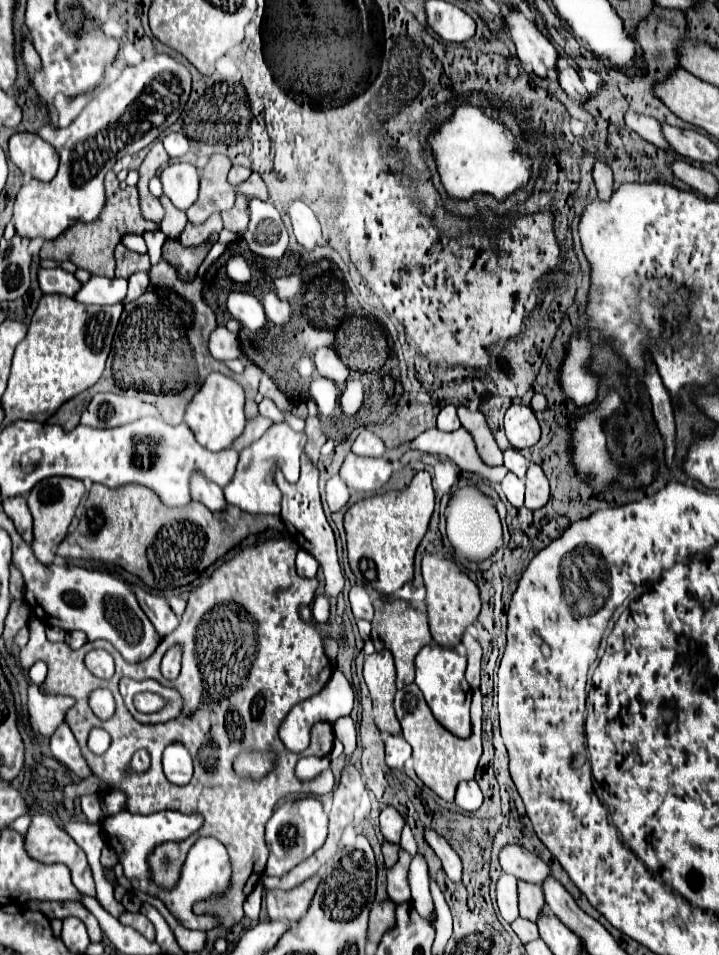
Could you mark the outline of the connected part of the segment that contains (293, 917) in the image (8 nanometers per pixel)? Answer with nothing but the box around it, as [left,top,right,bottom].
[265,876,319,922]

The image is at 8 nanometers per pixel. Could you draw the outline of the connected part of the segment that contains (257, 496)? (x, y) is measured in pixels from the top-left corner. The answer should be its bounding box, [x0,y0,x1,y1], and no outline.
[223,422,307,514]

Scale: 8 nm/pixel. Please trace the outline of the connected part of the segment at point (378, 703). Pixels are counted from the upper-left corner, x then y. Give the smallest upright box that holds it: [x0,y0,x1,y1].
[363,650,401,734]

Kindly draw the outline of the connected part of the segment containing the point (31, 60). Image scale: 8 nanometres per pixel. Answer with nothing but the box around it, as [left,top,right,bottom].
[22,38,41,71]

